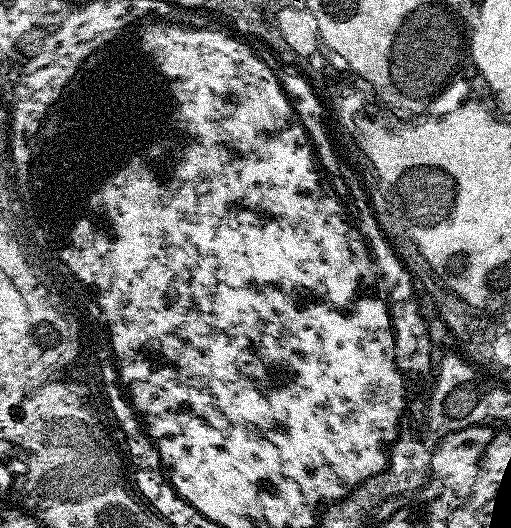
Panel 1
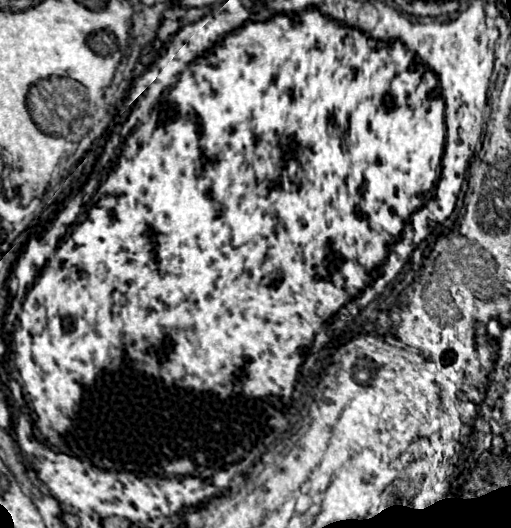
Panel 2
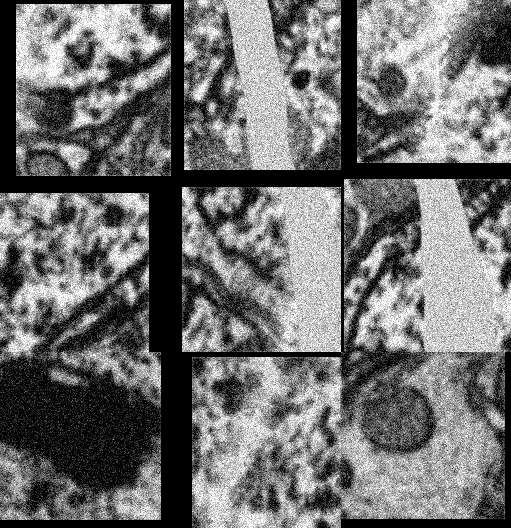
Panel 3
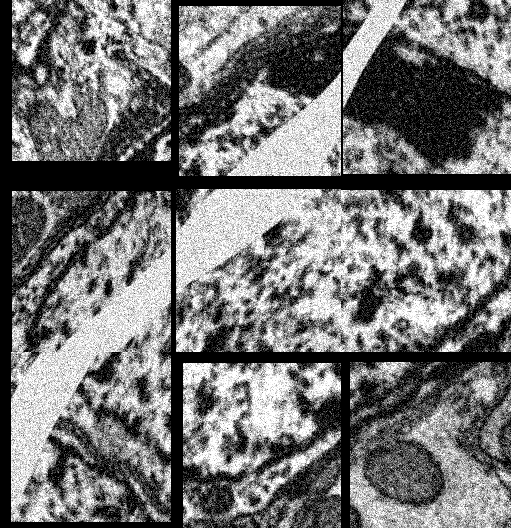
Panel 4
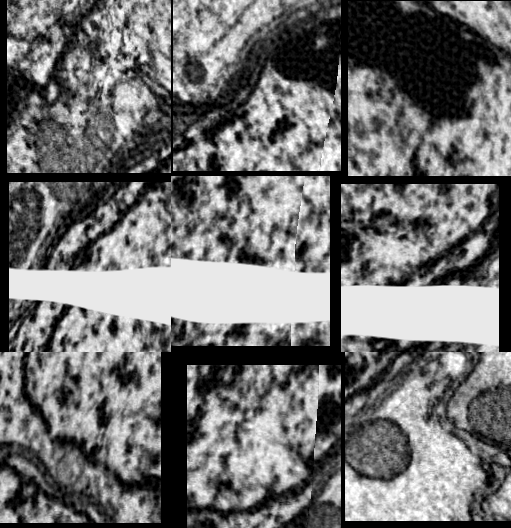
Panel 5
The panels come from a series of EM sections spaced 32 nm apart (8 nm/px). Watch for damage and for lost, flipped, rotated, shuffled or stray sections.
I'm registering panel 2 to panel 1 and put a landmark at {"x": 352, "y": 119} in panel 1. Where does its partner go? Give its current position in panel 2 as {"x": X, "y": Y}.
{"x": 27, "y": 206}

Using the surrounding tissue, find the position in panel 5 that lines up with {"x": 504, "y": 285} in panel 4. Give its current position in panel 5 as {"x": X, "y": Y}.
{"x": 479, "y": 232}

